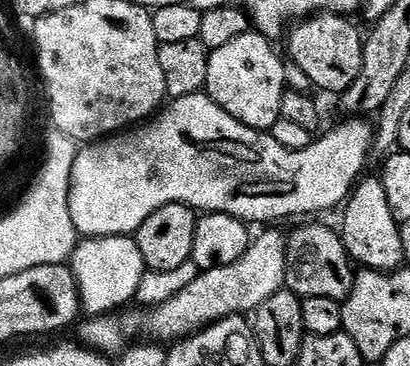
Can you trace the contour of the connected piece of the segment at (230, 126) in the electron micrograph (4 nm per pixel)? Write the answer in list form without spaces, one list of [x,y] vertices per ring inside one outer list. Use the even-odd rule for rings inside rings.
[[[206,93],[172,99],[151,121],[77,150],[68,194],[70,217],[81,236],[102,238],[107,235],[135,236],[142,221],[167,203],[185,203],[200,213],[222,211],[249,225],[272,225],[275,219],[284,219],[287,215],[312,217],[315,211],[339,208],[364,173],[364,161],[372,152],[374,130],[371,122],[360,117],[348,117],[343,121],[345,123],[330,128],[306,149],[288,151],[278,145],[270,133],[255,131],[230,117],[230,113]]]

